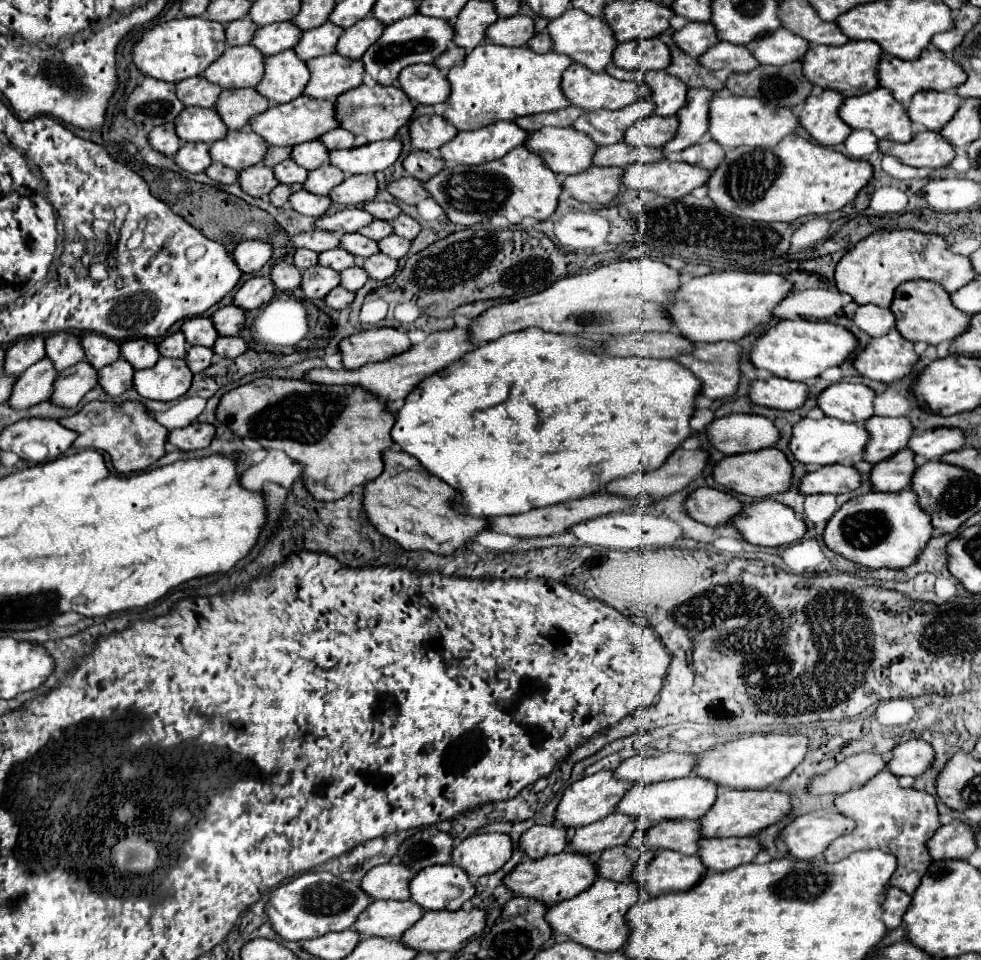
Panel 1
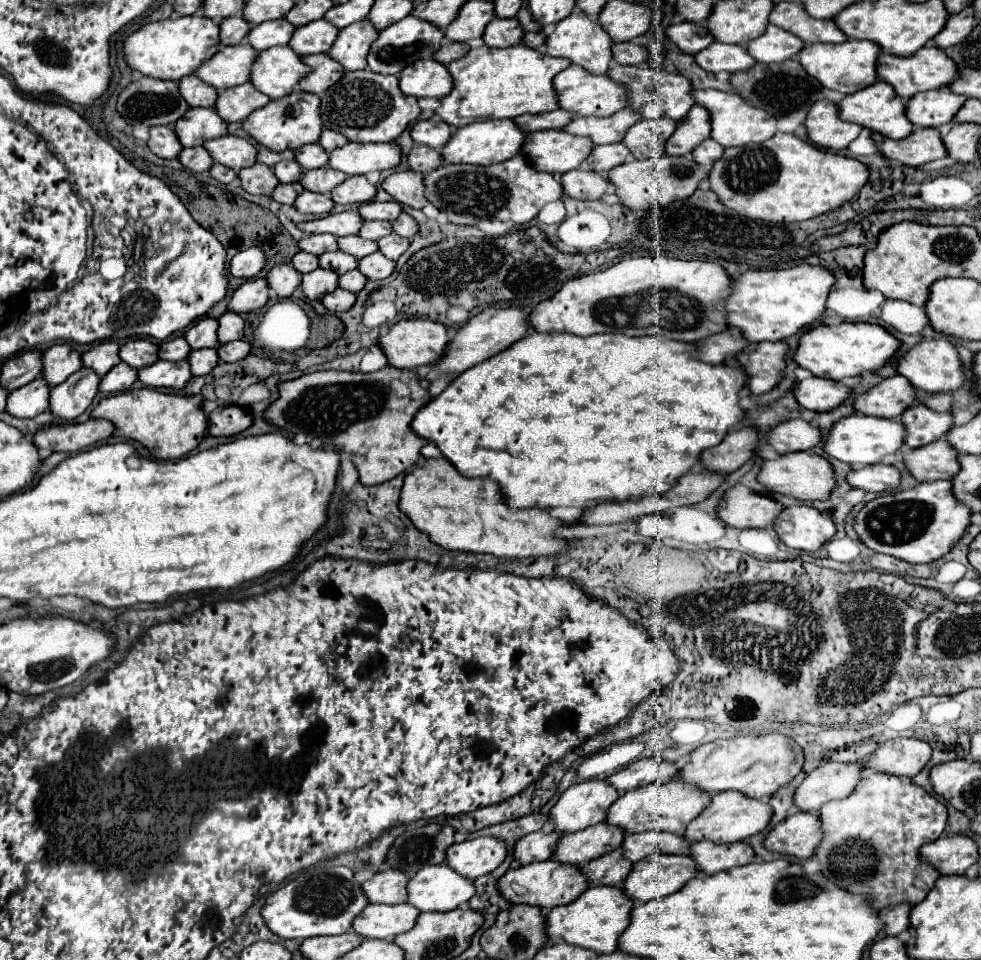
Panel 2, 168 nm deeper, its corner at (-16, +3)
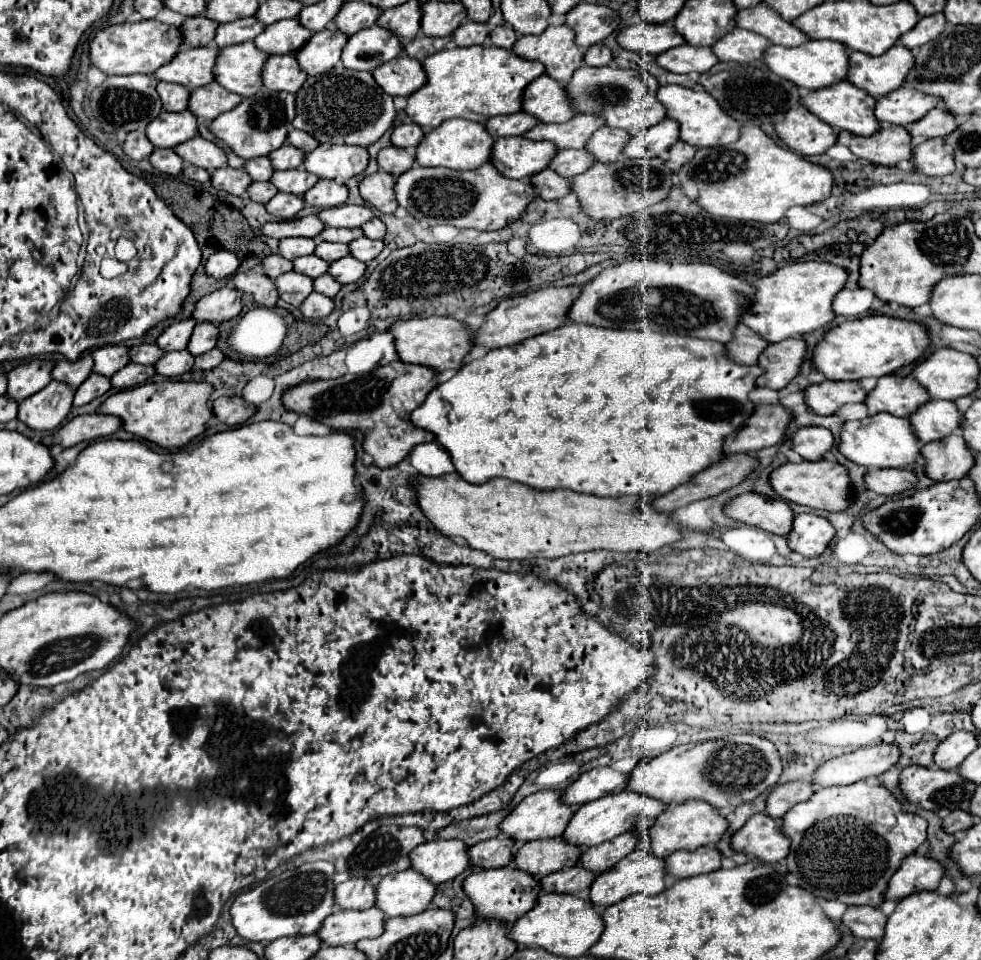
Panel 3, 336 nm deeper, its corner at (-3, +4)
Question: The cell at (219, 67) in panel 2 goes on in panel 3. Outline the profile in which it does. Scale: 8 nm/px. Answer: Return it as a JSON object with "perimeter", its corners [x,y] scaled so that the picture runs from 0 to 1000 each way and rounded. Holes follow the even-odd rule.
{"perimeter":[[[219,49],[185,51],[178,61],[158,74],[158,80],[162,84],[182,86],[193,95],[211,89],[217,84],[217,66],[221,59],[219,53]]]}

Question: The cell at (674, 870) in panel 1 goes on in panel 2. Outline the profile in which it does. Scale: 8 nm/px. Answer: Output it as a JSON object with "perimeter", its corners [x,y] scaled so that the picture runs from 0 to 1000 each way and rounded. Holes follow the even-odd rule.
{"perimeter":[[[669,888],[646,900],[644,910],[636,919],[636,931],[650,940],[677,935],[709,915],[712,908],[703,892],[679,892]]]}

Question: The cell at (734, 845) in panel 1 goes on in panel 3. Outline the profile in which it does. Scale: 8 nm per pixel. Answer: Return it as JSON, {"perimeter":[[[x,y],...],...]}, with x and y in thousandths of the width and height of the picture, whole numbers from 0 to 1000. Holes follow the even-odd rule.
{"perimeter":[[[713,882],[708,886],[688,886],[678,895],[678,909],[688,916],[725,909],[735,903],[735,891],[729,882]]]}

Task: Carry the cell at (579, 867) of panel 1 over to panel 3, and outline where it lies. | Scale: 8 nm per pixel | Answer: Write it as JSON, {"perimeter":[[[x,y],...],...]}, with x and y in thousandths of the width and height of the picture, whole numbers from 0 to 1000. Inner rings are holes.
{"perimeter":[[[521,901],[509,903],[509,905],[492,905],[488,909],[484,907],[472,918],[472,928],[478,934],[478,939],[482,941],[486,955],[511,959],[517,964],[523,964],[533,951],[543,947],[541,943],[545,943],[549,926],[551,926],[549,918],[543,911],[523,905]]]}

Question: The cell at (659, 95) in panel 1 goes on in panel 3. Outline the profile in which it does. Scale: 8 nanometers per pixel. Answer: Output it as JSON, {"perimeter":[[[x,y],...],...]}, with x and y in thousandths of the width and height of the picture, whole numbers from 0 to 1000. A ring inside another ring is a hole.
{"perimeter":[[[592,68],[582,80],[578,89],[574,89],[580,99],[582,111],[594,120],[609,120],[617,124],[619,132],[631,132],[641,139],[655,136],[664,130],[670,130],[672,126],[678,124],[676,109],[670,105],[670,93],[672,86],[666,78],[657,74],[647,74],[647,72],[631,72],[627,68],[619,70],[600,70]]]}

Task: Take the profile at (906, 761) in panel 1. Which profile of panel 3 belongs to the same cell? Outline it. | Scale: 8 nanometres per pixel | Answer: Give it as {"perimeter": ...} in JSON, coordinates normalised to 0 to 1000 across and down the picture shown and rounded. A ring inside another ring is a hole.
{"perimeter":[[[898,774],[843,791],[833,799],[833,803],[827,809],[827,816],[833,820],[851,820],[867,818],[884,809],[894,809],[914,795],[916,780],[912,778],[914,776]]]}

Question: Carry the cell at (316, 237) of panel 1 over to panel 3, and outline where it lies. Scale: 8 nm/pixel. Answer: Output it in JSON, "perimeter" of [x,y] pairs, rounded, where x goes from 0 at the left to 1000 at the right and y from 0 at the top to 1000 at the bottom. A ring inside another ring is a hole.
{"perimeter":[[[297,247],[297,249],[286,249],[284,251],[284,264],[299,272],[301,268],[309,268],[309,266],[317,266],[321,259],[321,251],[319,249],[309,249],[309,247]]]}

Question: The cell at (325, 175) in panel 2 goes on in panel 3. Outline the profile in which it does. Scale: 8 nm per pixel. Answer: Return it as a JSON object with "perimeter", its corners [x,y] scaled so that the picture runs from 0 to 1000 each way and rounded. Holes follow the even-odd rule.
{"perimeter":[[[297,176],[297,178],[280,178],[274,186],[280,191],[280,195],[288,201],[299,201],[299,203],[309,203],[313,197],[317,197],[325,186],[311,176]]]}

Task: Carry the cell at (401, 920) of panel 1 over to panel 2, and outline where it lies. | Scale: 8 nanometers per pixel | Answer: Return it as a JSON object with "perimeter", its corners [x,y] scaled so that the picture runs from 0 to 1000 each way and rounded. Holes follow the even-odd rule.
{"perimeter":[[[377,942],[369,948],[369,952],[363,954],[359,969],[373,977],[400,979],[404,973],[412,973],[422,967],[424,954],[428,954],[428,948],[416,942]]]}

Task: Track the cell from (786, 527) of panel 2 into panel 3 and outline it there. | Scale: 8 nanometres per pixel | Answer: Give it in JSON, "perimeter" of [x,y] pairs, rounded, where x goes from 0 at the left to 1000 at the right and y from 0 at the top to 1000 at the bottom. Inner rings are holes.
{"perimeter":[[[817,534],[810,539],[808,551],[802,559],[804,570],[819,580],[835,580],[849,561],[851,551],[849,547],[835,536]]]}

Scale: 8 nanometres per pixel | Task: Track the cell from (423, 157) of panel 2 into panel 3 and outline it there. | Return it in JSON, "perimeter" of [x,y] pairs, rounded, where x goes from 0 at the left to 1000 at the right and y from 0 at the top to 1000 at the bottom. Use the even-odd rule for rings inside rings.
{"perimeter":[[[392,153],[384,159],[384,172],[386,176],[399,180],[401,184],[407,184],[411,182],[415,176],[419,176],[423,170],[421,161],[413,155],[407,155],[407,153]]]}

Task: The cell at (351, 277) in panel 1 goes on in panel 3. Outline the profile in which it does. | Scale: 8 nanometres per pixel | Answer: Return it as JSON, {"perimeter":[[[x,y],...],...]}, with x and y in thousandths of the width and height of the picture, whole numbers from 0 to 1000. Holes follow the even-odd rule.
{"perimeter":[[[329,286],[329,289],[323,289],[319,291],[319,303],[327,305],[327,307],[333,307],[333,309],[341,309],[344,303],[348,301],[348,295],[344,295],[337,286]]]}

